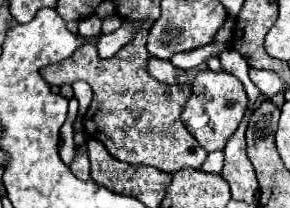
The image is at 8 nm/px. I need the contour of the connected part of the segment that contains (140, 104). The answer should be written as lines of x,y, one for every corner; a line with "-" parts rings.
147,26
109,60
101,60
98,56
99,38
100,35
87,38
88,43
73,52
71,58
45,66
41,70
45,82
51,86
62,86
73,84
75,80
85,80
93,88
93,102
83,116
83,128
91,138
101,140
113,158
127,164
153,166
161,172
175,172
185,166
201,168
207,152
179,120
181,108
191,96
191,88
167,86
147,74

